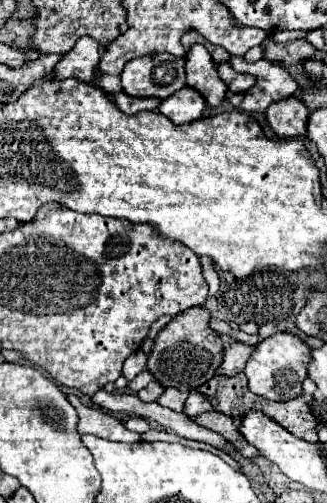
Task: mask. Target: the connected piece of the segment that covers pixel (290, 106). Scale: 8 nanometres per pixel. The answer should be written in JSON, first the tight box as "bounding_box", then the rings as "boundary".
{"bounding_box":[266,95,310,137],"boundary":[[[296,95],[274,101],[266,111],[266,121],[278,137],[302,137],[306,135],[306,121],[310,111]]]}

